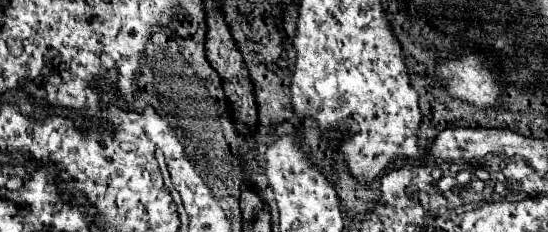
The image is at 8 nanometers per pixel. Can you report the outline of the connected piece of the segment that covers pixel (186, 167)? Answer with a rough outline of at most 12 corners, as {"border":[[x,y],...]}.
{"border":[[182,156],[170,160],[174,188],[182,188],[190,182],[200,182],[194,166]]}

